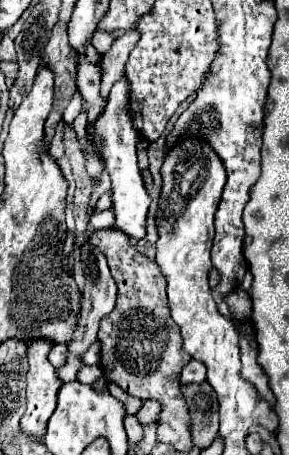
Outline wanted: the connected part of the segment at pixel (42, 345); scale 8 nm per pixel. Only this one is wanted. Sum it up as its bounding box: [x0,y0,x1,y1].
[20,339,60,439]

